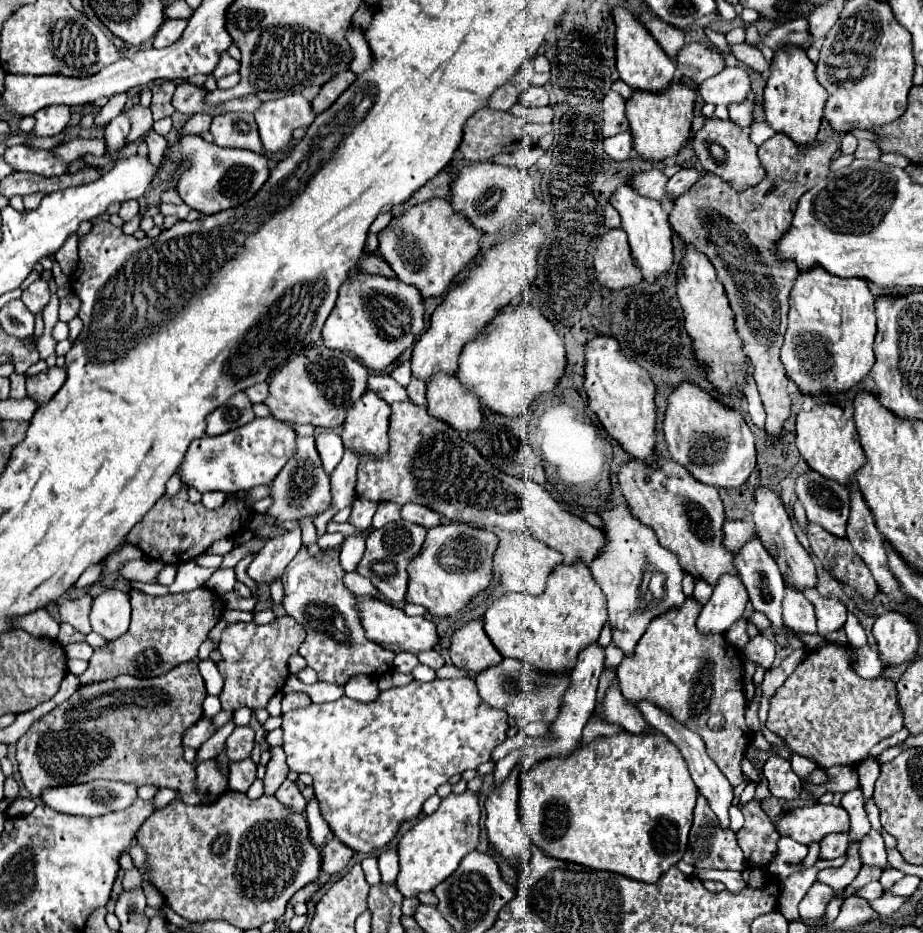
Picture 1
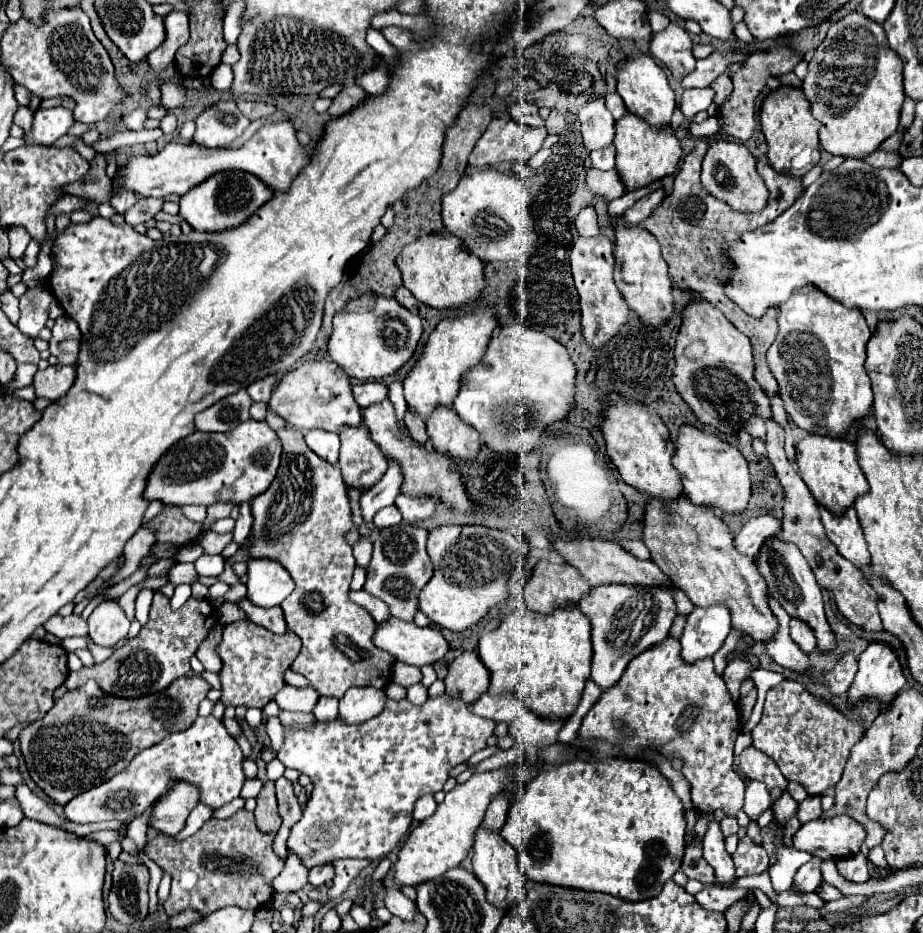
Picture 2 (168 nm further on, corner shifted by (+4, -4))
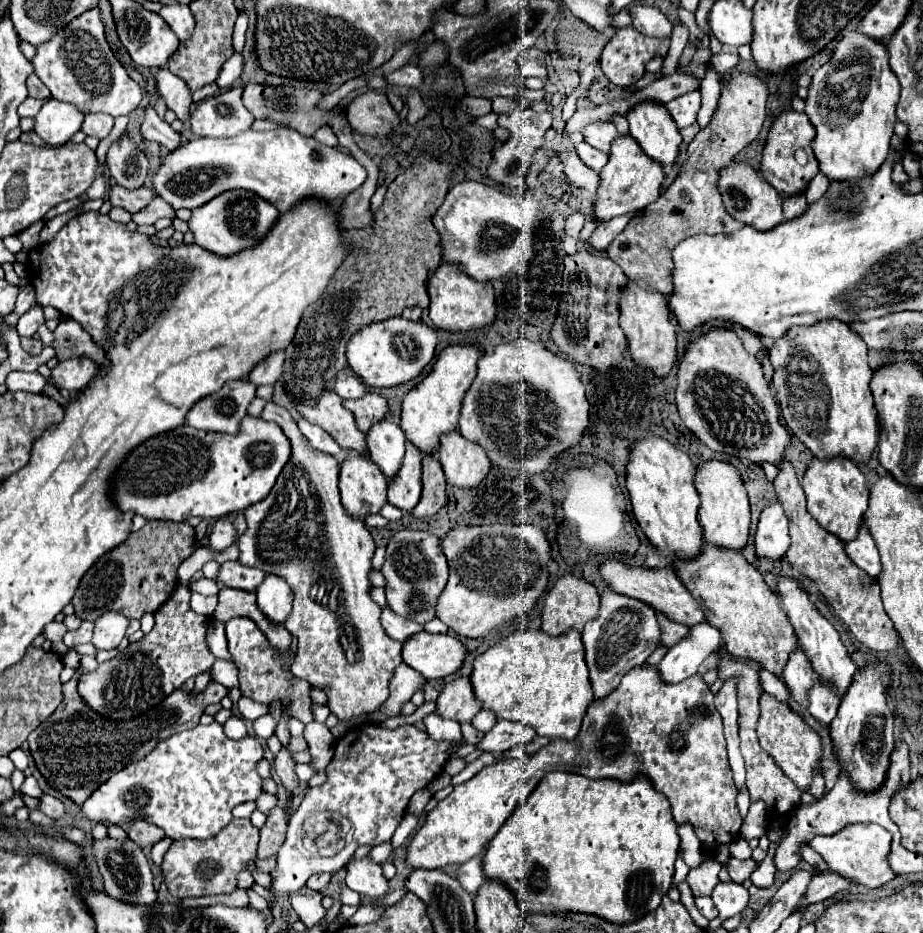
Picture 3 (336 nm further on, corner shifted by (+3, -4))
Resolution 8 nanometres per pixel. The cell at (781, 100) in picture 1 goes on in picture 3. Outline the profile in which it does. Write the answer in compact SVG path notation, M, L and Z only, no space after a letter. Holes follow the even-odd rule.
M789 110L783 112L771 126L769 138L763 148L763 158L761 158L761 176L779 192L783 198L789 198L793 194L801 194L807 190L811 178L819 172L817 160L811 150L811 142L815 138L815 128L809 122L809 118L801 112Z

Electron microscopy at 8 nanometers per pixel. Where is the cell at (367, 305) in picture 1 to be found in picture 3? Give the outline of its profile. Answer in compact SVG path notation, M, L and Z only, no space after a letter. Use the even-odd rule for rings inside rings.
M389 318L389 322L377 322L359 330L347 346L349 368L373 388L391 388L415 380L423 374L425 366L433 360L437 346L437 334L423 322L411 322L405 318Z

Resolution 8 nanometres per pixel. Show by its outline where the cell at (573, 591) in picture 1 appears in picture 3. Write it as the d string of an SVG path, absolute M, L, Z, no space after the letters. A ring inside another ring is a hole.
M519 630L507 636L505 640L489 648L485 654L475 658L471 686L475 698L481 702L481 708L493 712L497 720L513 720L523 726L531 726L537 732L537 736L547 736L553 740L573 740L579 732L587 706L593 702L589 670L583 658L583 642L581 634L577 634L575 630L563 634L561 638L553 638L543 630Z

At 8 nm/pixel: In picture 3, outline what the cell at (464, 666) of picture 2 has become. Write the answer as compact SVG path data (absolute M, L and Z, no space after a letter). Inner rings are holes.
M457 678L449 682L445 690L439 694L435 714L463 724L463 722L471 722L479 710L481 704L473 696L469 678Z

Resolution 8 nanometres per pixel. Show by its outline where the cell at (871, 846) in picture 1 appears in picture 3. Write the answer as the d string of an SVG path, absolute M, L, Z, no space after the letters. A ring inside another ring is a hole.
M819 874L819 876L815 876L815 878L809 882L803 898L795 904L793 912L799 910L799 908L805 908L805 906L809 906L809 904L823 902L825 898L831 898L833 894L841 894L841 892L849 890L851 886L853 886L851 882L845 882L845 880L843 880L841 876L837 876L837 874Z

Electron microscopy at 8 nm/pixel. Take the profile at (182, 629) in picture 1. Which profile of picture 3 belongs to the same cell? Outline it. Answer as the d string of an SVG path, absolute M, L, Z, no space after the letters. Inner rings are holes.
M177 586L173 598L155 614L153 630L135 644L129 644L113 660L99 664L95 672L83 674L79 682L79 694L91 710L107 720L137 718L157 704L161 704L173 690L181 688L189 678L207 672L215 656L207 648L205 630L209 626L207 616L201 616L189 606L191 592L187 586Z

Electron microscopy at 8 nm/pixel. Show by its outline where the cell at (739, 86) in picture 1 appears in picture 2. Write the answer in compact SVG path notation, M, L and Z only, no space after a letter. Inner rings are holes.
M688 88L682 94L680 110L686 118L692 118L700 110L708 110L708 106L714 102L714 90L708 88Z

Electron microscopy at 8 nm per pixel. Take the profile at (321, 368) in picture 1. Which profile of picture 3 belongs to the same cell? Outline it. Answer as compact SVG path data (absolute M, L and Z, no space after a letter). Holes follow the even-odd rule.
M325 390L325 394L321 394L317 400L297 404L297 412L311 424L317 424L327 434L331 434L341 448L355 450L359 454L367 452L365 434L355 426L353 414L345 410L343 400L333 390Z

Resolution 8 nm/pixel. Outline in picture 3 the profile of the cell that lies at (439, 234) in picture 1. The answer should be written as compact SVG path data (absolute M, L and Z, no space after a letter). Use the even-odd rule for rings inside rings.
M445 262L439 264L439 268L433 272L433 278L429 278L429 318L431 322L447 332L479 332L493 324L495 320L495 296L493 286L489 282L473 282L473 278L465 278L465 274L457 274L453 266L445 266Z

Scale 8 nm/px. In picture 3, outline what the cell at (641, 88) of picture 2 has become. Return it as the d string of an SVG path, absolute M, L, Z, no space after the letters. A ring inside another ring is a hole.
M641 102L629 114L629 132L641 150L661 166L669 166L679 156L681 134L675 122L665 114L665 106L657 102Z

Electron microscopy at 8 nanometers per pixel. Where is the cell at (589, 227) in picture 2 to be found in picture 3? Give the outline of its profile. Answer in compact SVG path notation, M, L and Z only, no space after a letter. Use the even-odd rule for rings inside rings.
M583 212L571 214L571 216L565 220L565 234L577 238L577 236L579 236L579 230L583 228L583 224L585 224L585 214L583 214Z

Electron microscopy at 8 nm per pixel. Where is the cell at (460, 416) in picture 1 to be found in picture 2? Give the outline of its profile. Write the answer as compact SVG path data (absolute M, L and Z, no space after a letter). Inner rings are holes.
M436 406L434 412L426 416L426 430L432 446L440 452L448 452L454 458L472 460L482 442L480 434L456 414L450 406Z

